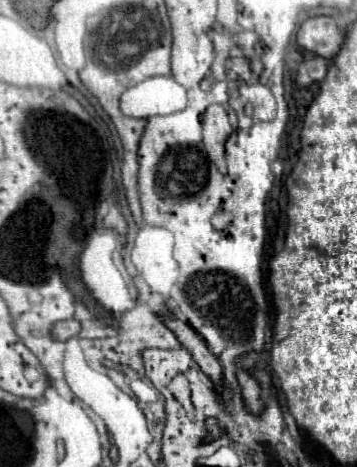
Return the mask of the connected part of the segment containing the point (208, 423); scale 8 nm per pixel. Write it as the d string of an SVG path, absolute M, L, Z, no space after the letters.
M213 417L205 419L205 429L207 429L207 433L205 433L205 437L203 437L205 443L211 443L211 441L219 439L221 435L225 435L225 427L223 427L217 419L213 419Z

